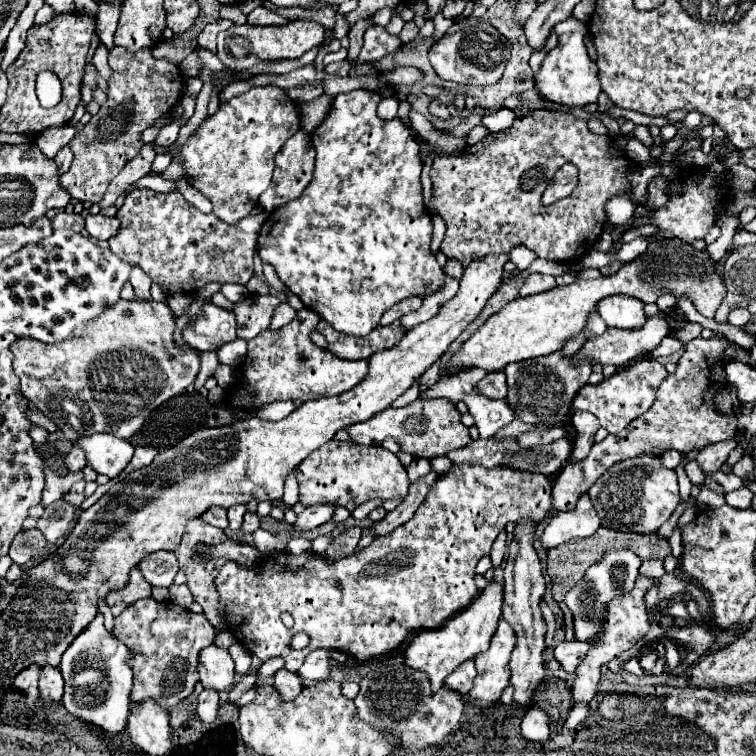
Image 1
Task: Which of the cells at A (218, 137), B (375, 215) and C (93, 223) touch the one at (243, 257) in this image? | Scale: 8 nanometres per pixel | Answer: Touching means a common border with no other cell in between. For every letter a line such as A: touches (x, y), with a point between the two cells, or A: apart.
A: touches (229, 223)
B: touches (259, 233)
C: touches (117, 230)

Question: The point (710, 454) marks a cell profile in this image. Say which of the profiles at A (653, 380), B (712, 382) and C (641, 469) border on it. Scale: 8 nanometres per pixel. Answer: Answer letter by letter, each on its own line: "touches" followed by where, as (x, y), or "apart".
A: apart
B: touches (721, 440)
C: apart

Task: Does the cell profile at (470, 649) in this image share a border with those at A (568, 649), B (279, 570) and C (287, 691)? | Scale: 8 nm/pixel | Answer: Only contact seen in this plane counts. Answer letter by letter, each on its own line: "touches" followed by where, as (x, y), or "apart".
A: apart
B: touches (448, 619)
C: apart

